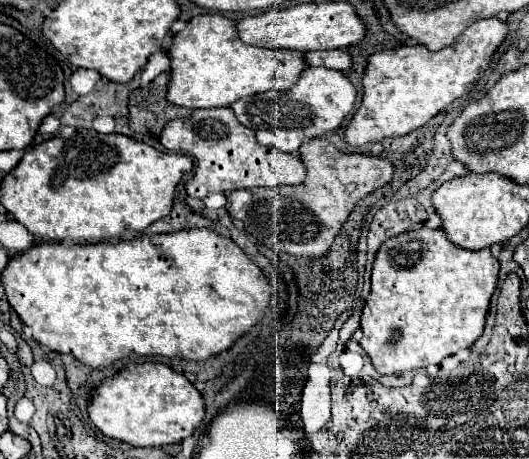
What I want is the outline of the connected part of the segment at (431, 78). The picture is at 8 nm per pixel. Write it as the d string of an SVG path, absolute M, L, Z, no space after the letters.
M491 17L475 21L455 39L453 45L439 51L427 51L425 47L413 45L371 55L363 73L363 101L353 115L353 121L345 127L347 145L361 147L381 141L383 137L399 137L423 127L433 115L467 93L467 87L489 67L491 57L503 43L505 35L507 23Z

